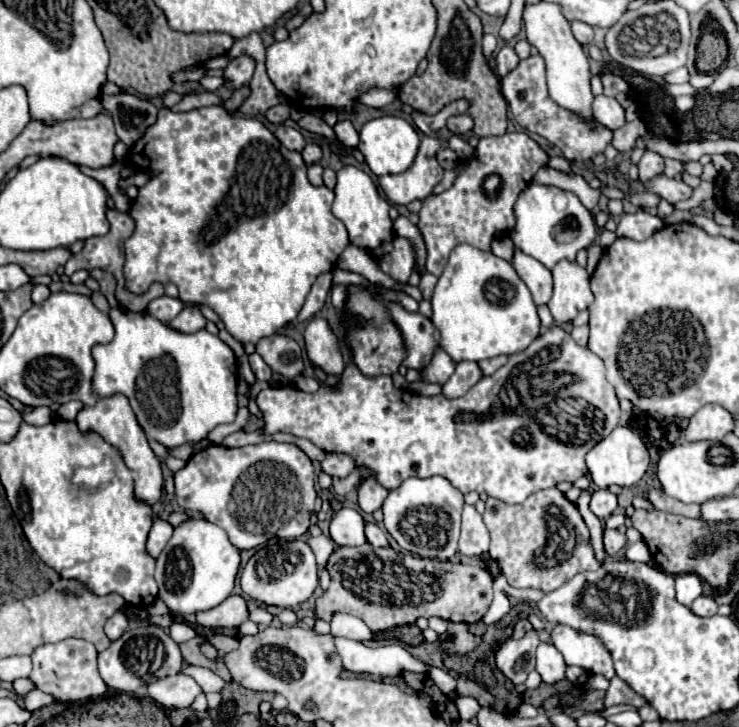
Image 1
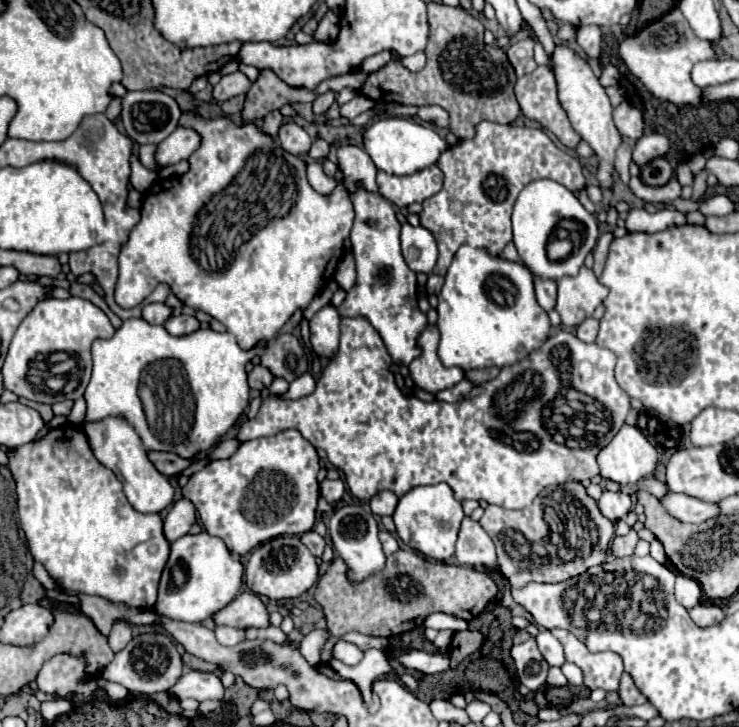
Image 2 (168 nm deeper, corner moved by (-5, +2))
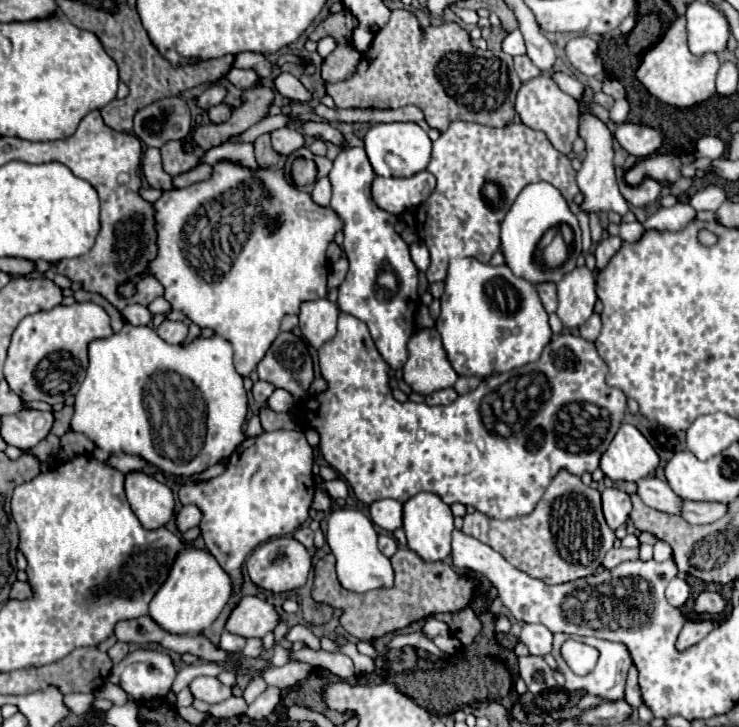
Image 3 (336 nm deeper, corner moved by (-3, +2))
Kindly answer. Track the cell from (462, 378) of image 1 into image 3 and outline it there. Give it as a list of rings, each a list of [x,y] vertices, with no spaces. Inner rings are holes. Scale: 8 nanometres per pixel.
[[[444,388],[444,390],[438,390],[438,392],[432,392],[426,396],[426,404],[428,406],[436,406],[436,404],[450,404],[458,398],[456,390],[454,388]]]

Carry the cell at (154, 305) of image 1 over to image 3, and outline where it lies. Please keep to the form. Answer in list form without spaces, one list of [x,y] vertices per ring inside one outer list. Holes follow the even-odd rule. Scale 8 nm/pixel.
[[[130,304],[122,310],[122,318],[128,320],[128,324],[132,326],[148,326],[152,322],[152,314],[148,312],[146,306],[140,304]]]

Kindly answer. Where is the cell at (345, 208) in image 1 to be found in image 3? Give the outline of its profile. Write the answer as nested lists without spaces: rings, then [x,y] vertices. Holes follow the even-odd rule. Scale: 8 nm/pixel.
[[[306,120],[302,122],[302,130],[306,136],[312,136],[312,138],[320,138],[320,140],[326,140],[326,142],[334,142],[338,146],[344,146],[344,136],[334,128],[330,126],[328,122],[312,122],[312,120]]]

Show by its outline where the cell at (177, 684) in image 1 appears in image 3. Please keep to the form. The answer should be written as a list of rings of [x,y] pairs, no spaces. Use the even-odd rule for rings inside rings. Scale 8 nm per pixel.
[[[200,676],[190,682],[190,690],[194,698],[200,698],[206,704],[220,704],[232,696],[232,688],[224,686],[218,678]]]

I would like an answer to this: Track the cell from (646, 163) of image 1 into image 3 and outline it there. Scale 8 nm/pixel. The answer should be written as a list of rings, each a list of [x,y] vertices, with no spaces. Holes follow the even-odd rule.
[[[630,122],[616,124],[614,138],[618,140],[618,144],[620,144],[628,154],[638,156],[638,158],[644,158],[644,156],[652,154],[652,152],[658,150],[660,144],[662,144],[660,132],[652,130],[650,126],[630,124]]]

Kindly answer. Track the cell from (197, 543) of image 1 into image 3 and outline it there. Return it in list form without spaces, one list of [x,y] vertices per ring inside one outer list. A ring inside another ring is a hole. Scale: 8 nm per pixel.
[[[188,548],[178,554],[168,582],[150,602],[150,618],[170,634],[200,634],[212,626],[232,596],[232,582],[208,550]]]

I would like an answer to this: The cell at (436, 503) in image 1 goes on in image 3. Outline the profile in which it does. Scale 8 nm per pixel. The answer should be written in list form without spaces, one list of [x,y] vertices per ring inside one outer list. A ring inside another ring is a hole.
[[[420,492],[404,504],[404,532],[408,538],[408,548],[416,552],[426,562],[438,562],[450,554],[450,534],[454,530],[454,516],[450,506],[440,502],[436,494]]]

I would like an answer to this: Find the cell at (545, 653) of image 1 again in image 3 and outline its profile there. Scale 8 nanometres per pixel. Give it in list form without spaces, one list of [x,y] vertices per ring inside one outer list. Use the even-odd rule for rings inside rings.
[[[522,624],[520,642],[528,646],[532,656],[544,656],[552,650],[552,632],[540,624]]]

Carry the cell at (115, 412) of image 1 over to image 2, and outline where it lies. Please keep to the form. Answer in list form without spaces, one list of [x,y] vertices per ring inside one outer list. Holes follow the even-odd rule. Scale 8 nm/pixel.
[[[104,418],[104,420],[98,420],[98,422],[86,422],[84,424],[84,434],[88,438],[88,444],[90,444],[94,456],[120,478],[120,482],[124,484],[124,492],[126,492],[128,502],[138,512],[162,512],[166,506],[172,504],[172,500],[174,500],[172,484],[150,462],[148,452],[142,446],[140,436],[136,434],[136,430],[126,420]]]

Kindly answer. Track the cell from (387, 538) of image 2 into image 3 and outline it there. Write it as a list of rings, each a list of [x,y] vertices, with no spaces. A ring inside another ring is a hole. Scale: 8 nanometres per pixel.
[[[382,534],[382,536],[378,536],[378,548],[380,548],[380,552],[384,554],[384,556],[394,556],[394,552],[398,550],[398,544],[396,544],[396,540],[392,538],[392,536],[388,536],[388,534]]]

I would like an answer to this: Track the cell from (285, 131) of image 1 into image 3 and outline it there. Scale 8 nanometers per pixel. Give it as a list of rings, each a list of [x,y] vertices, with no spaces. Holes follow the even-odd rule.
[[[288,126],[270,132],[270,138],[272,138],[272,148],[274,148],[278,154],[282,154],[282,156],[288,156],[288,154],[292,154],[294,150],[298,150],[298,148],[304,146],[304,136],[302,136],[302,132],[294,130],[294,128],[288,128]]]

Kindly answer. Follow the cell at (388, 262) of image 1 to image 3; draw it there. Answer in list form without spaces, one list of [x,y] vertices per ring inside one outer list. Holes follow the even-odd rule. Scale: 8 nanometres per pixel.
[[[344,146],[328,174],[332,184],[330,208],[344,224],[342,248],[350,260],[350,270],[340,284],[338,308],[366,322],[378,352],[390,368],[398,370],[408,358],[408,338],[416,332],[414,314],[418,306],[418,270],[410,258],[408,244],[396,234],[396,216],[380,210],[370,196],[374,176],[372,164],[360,146]]]

